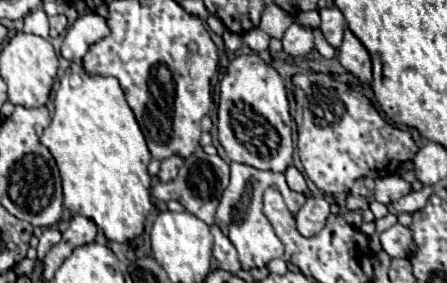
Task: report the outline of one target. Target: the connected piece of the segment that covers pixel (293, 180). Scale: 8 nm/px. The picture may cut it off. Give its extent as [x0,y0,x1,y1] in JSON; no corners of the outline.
[285,166,307,192]

